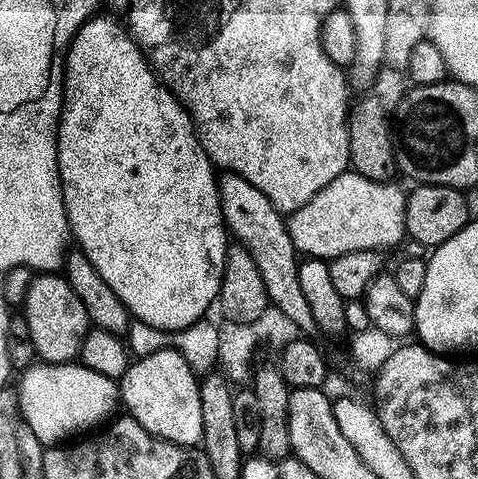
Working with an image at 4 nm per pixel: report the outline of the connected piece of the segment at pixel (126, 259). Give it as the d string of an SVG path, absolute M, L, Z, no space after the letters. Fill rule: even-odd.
M92 16L83 23L82 28L75 34L75 39L71 42L71 48L67 51L65 59L65 81L63 82L63 112L59 115L59 139L57 140L57 156L59 157L59 182L63 185L63 203L65 204L65 212L67 213L67 224L70 233L77 241L78 249L83 251L84 256L91 261L93 268L97 268L97 272L105 280L105 284L109 284L109 288L113 288L113 292L117 292L117 296L127 305L127 313L132 319L149 324L153 328L161 328L162 330L183 330L186 326L192 326L194 322L200 321L204 317L203 314L207 309L216 305L219 297L219 289L221 288L221 280L223 279L223 269L225 268L225 256L229 245L229 231L223 220L224 203L219 202L219 186L215 183L216 167L213 165L203 145L199 142L199 135L195 128L195 123L191 121L191 117L184 110L183 105L172 96L171 91L167 89L159 80L158 74L151 68L150 62L143 54L143 50L136 44L134 38L131 37L128 27L118 22L118 17L107 16L111 18L99 18L100 16Z

